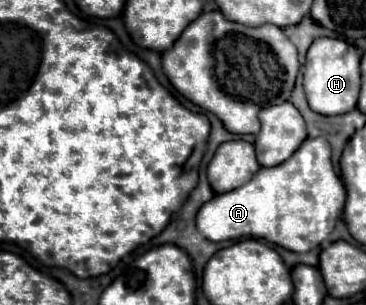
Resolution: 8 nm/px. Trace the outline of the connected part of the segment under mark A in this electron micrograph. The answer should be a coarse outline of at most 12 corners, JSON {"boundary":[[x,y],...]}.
{"boundary":[[330,142],[202,204],[212,242],[324,244],[346,200]]}

